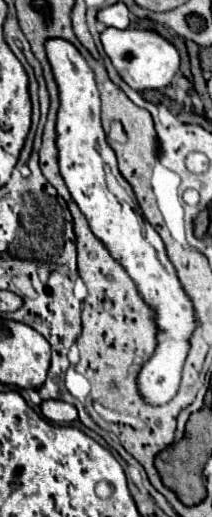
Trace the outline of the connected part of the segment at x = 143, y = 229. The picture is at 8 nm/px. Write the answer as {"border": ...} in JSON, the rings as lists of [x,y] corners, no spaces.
{"border":[[[61,38],[45,44],[47,56],[53,68],[53,76],[59,88],[59,114],[57,114],[57,148],[61,176],[85,218],[91,224],[93,234],[107,246],[111,256],[121,262],[127,274],[135,280],[143,300],[155,308],[155,322],[159,326],[159,346],[153,358],[139,372],[139,390],[145,402],[159,406],[169,402],[181,382],[181,368],[189,350],[189,336],[195,330],[195,316],[187,294],[175,274],[173,264],[165,254],[163,240],[155,228],[143,218],[135,200],[133,188],[119,174],[115,152],[105,140],[105,132],[99,120],[101,98],[95,82],[95,74],[83,60],[79,50]]]}

